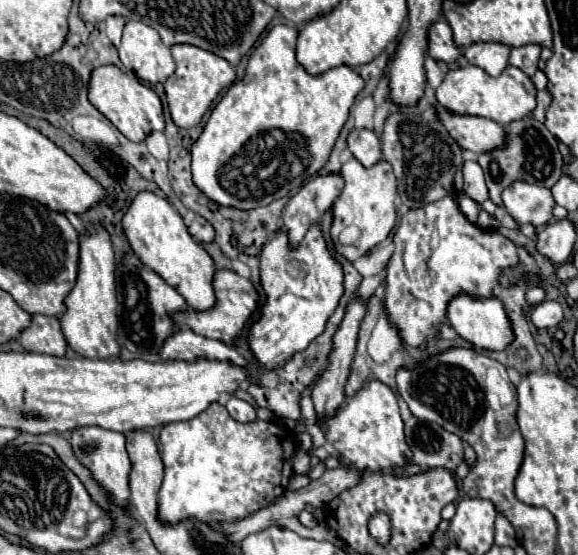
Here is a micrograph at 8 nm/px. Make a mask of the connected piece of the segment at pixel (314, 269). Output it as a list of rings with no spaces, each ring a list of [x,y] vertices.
[[[316,223],[306,231],[298,247],[290,247],[286,231],[278,231],[274,239],[264,245],[260,253],[260,281],[262,281],[262,289],[266,291],[266,301],[260,309],[258,321],[252,323],[248,331],[248,345],[250,345],[252,359],[266,371],[272,371],[282,367],[288,359],[292,359],[294,353],[304,351],[310,345],[310,341],[324,331],[328,317],[334,313],[344,293],[344,287],[342,287],[344,275],[342,275],[342,267],[336,263],[336,259],[330,255],[326,247],[326,241],[320,231],[320,223]]]

